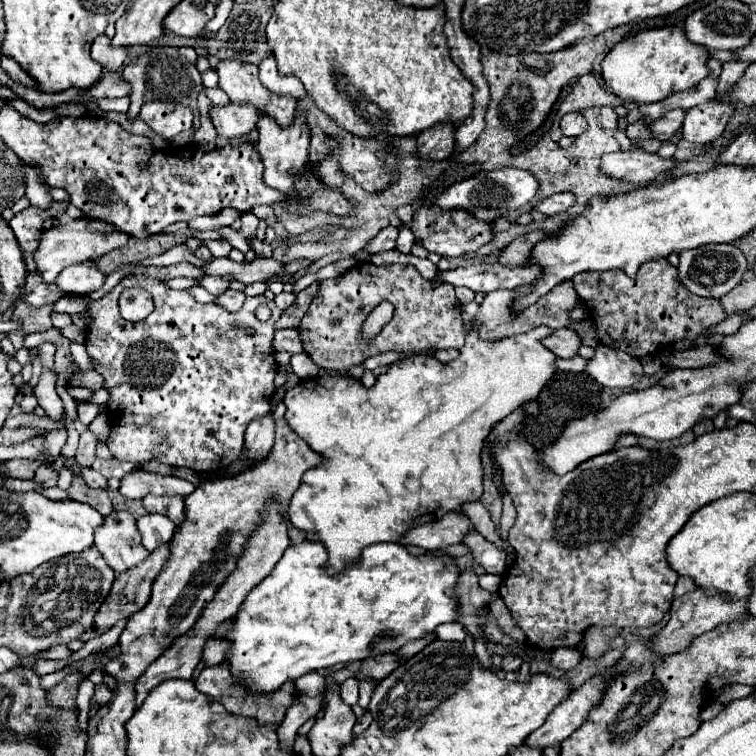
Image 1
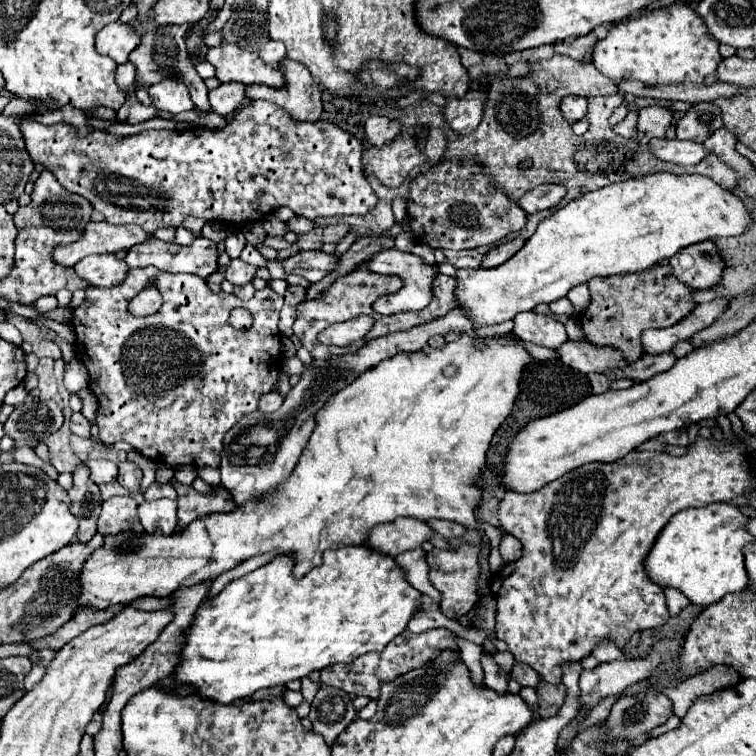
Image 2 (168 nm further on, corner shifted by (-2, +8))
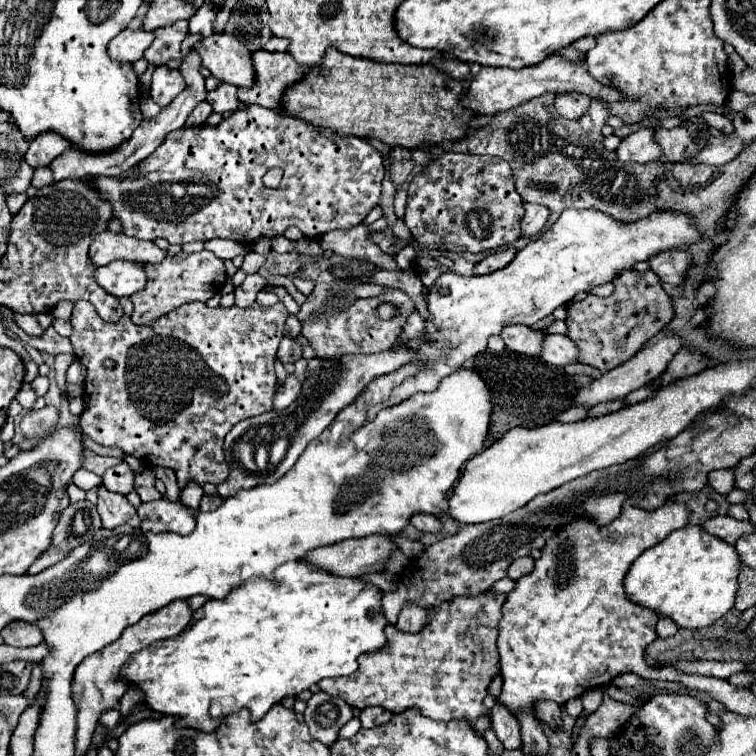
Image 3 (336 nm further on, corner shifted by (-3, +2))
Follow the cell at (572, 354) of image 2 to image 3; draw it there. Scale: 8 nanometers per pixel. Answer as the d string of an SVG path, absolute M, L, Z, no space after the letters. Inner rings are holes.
M546 335L542 341L540 359L550 365L564 367L568 363L578 363L578 347L564 335Z

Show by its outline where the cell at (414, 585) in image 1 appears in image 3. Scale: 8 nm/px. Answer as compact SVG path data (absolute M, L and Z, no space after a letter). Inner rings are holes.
M288 561L276 569L272 581L252 577L244 589L236 589L236 593L230 593L224 601L208 601L200 609L200 619L188 625L184 633L156 641L148 649L134 653L118 677L126 681L128 687L134 685L144 693L144 705L148 709L176 717L178 727L192 727L202 733L216 731L218 719L208 713L212 701L220 701L222 717L246 707L252 721L260 721L264 713L284 697L296 697L326 677L350 675L358 669L358 655L384 647L384 627L388 621L380 611L380 601L380 589L370 583L316 571L300 561Z

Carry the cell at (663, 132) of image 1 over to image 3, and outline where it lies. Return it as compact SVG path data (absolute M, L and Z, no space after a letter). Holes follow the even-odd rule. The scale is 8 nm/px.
M638 129L636 133L622 139L616 149L618 161L622 163L648 163L660 159L660 147L654 141L652 129Z

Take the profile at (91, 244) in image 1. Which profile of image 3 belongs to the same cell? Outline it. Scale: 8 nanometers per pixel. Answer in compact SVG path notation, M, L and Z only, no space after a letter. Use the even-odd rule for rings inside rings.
M112 231L100 233L90 245L90 259L94 265L108 265L116 259L126 259L136 263L160 263L164 261L164 257L166 251L160 249L154 241L142 241Z

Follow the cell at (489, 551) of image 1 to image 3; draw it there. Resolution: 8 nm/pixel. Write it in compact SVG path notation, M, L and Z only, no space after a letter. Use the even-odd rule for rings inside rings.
M414 513L410 517L410 525L414 525L418 531L430 531L430 533L436 533L442 529L442 523L436 517L426 513Z

